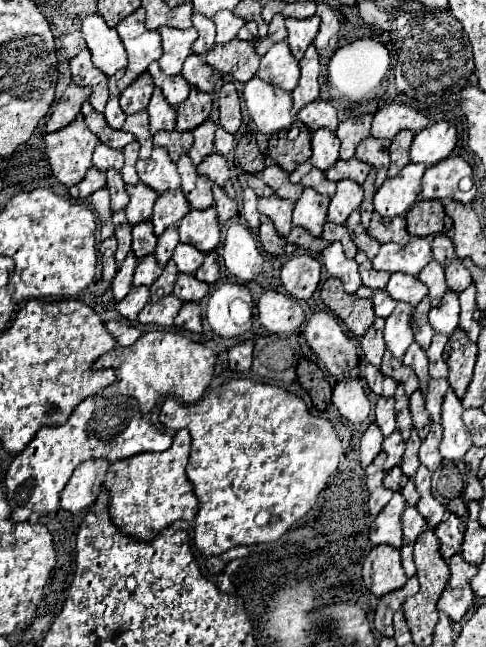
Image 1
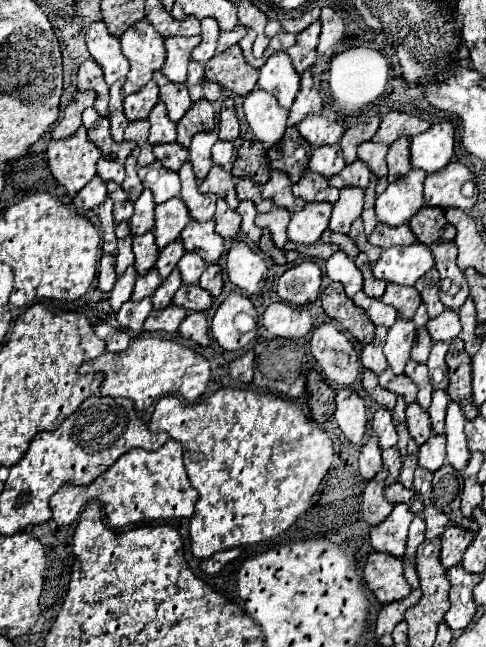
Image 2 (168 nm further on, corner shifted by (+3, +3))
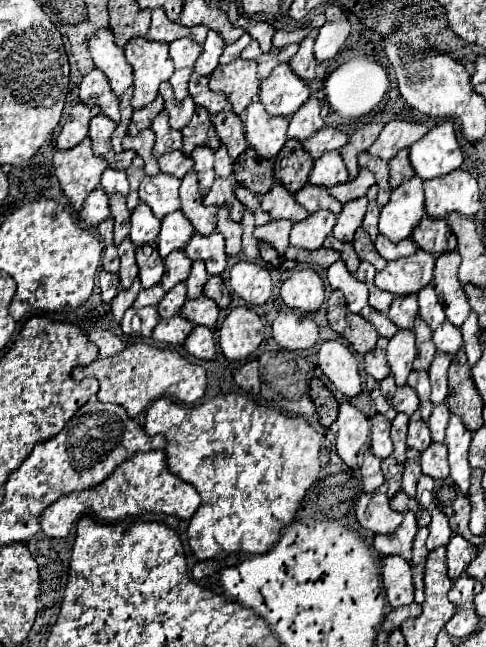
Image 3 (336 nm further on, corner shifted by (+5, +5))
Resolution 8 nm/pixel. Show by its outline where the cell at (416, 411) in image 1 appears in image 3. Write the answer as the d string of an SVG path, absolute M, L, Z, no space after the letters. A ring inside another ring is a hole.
M416 410L410 416L410 424L408 424L408 448L416 448L418 452L424 452L430 442L432 438L430 438L428 424L420 418L420 412Z

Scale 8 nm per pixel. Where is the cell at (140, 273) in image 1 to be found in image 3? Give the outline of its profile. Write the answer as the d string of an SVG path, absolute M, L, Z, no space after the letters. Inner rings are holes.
M156 284L156 286L152 286L150 290L140 290L140 294L138 294L134 306L136 306L136 308L156 306L156 304L162 300L162 296L164 296L164 288L162 288L160 284Z

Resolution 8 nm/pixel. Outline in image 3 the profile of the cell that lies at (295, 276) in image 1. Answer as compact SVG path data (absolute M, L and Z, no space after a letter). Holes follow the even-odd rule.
M312 268L296 270L288 280L282 282L280 296L288 308L300 310L304 314L316 312L324 302L322 278Z

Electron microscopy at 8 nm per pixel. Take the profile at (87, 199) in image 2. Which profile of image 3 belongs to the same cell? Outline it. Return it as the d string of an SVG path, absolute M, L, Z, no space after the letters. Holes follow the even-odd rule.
M102 188L92 190L92 194L88 194L88 200L84 200L82 210L78 212L78 218L84 220L88 226L98 226L102 220L106 220L110 214L108 208L108 194L104 194Z

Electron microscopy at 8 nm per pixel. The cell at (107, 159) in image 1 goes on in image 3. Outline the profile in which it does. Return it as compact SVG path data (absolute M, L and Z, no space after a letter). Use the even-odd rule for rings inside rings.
M106 168L104 170L104 176L102 176L102 188L106 194L128 194L128 180L126 180L126 174L124 172L118 172L118 170L112 170L112 168Z

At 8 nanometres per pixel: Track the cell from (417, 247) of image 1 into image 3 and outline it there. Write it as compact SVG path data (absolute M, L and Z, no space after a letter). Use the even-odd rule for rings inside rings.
M418 250L412 256L398 258L386 264L384 270L376 272L376 286L392 292L394 296L404 296L418 292L432 282L436 256L424 250Z

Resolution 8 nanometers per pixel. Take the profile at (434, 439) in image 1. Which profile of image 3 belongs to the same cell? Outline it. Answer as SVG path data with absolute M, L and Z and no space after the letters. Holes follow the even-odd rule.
M432 442L428 450L422 452L420 458L422 472L432 478L446 478L448 476L448 462L446 462L446 446L440 442Z

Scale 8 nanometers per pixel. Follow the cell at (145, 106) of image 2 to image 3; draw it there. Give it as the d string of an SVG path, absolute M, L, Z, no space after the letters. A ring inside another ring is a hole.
M158 96L154 102L150 102L148 106L144 106L144 108L140 108L140 110L134 110L132 112L132 124L130 124L130 130L128 130L128 134L132 136L136 136L138 132L142 132L142 130L146 130L150 124L152 124L152 120L154 120L154 116L160 112L164 108L164 100Z

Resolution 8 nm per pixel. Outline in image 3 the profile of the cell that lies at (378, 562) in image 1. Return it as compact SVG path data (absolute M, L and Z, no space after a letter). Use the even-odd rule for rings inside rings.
M400 556L380 558L380 574L388 602L398 608L414 602L414 584L410 564Z

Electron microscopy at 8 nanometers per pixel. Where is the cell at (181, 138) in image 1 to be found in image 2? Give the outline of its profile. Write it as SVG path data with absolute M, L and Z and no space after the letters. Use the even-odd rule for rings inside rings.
M158 144L154 146L154 156L156 160L162 162L164 168L178 172L184 162L188 162L188 150L182 148L180 144Z

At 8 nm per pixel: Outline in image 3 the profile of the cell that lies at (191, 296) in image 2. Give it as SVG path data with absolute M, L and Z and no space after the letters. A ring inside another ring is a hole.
M200 296L200 298L194 298L194 300L186 300L184 306L180 308L180 314L194 324L214 328L216 320L218 320L218 314L220 314L220 308L210 298Z

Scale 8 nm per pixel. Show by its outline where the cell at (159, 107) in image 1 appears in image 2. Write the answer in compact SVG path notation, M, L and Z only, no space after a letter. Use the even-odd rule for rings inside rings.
M162 100L152 108L150 116L150 144L170 144L176 140L176 124L168 118L166 114L166 106L162 104Z

